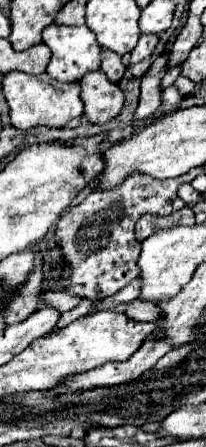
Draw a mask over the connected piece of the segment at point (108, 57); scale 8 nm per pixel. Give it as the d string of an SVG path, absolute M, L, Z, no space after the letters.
M104 50L104 52L102 52L102 70L106 72L108 80L116 84L116 82L122 80L126 68L124 68L124 64L122 64L122 60L120 60L120 56L118 56L116 52Z

